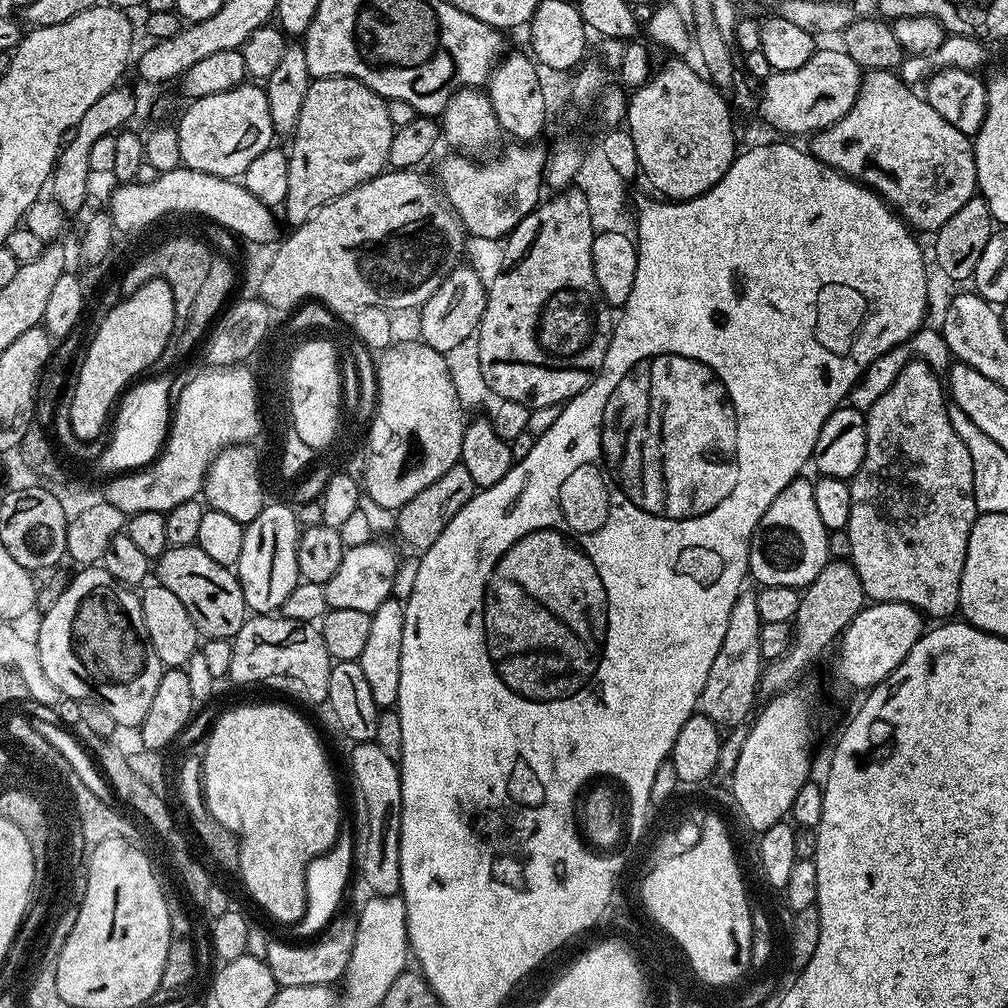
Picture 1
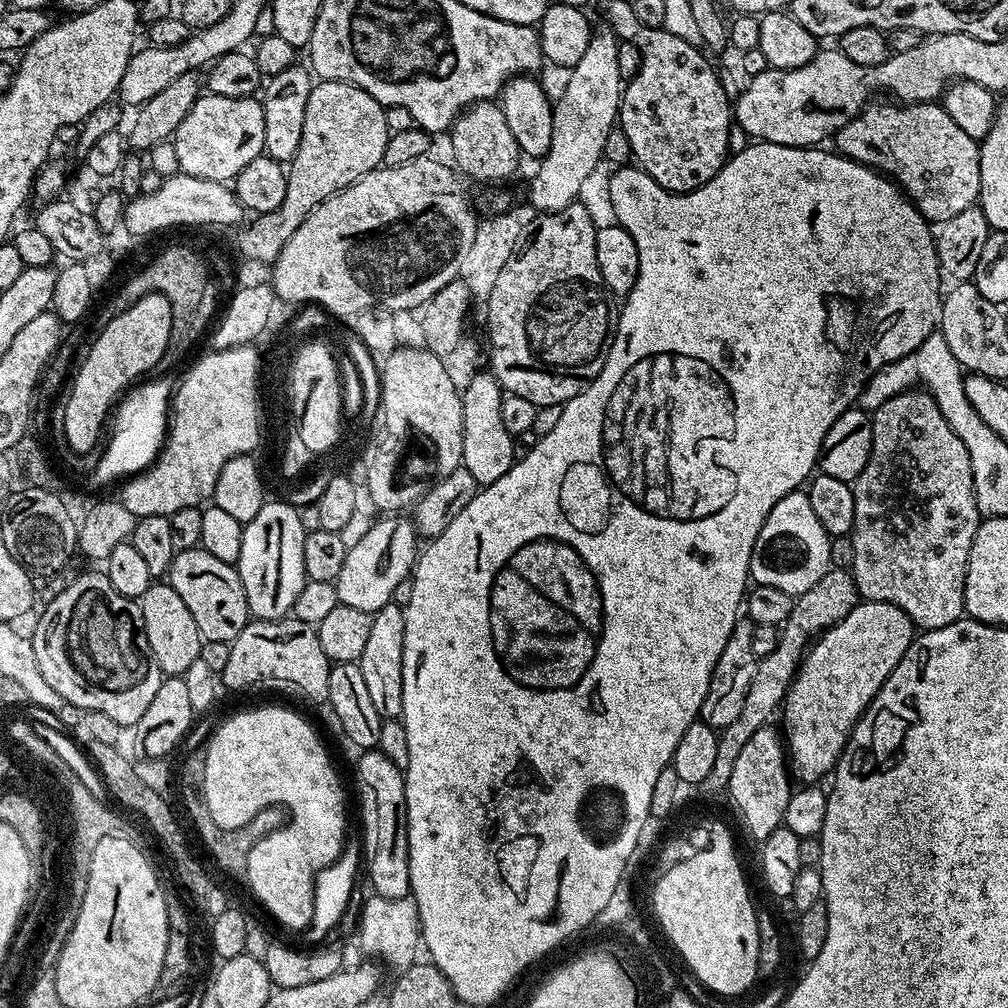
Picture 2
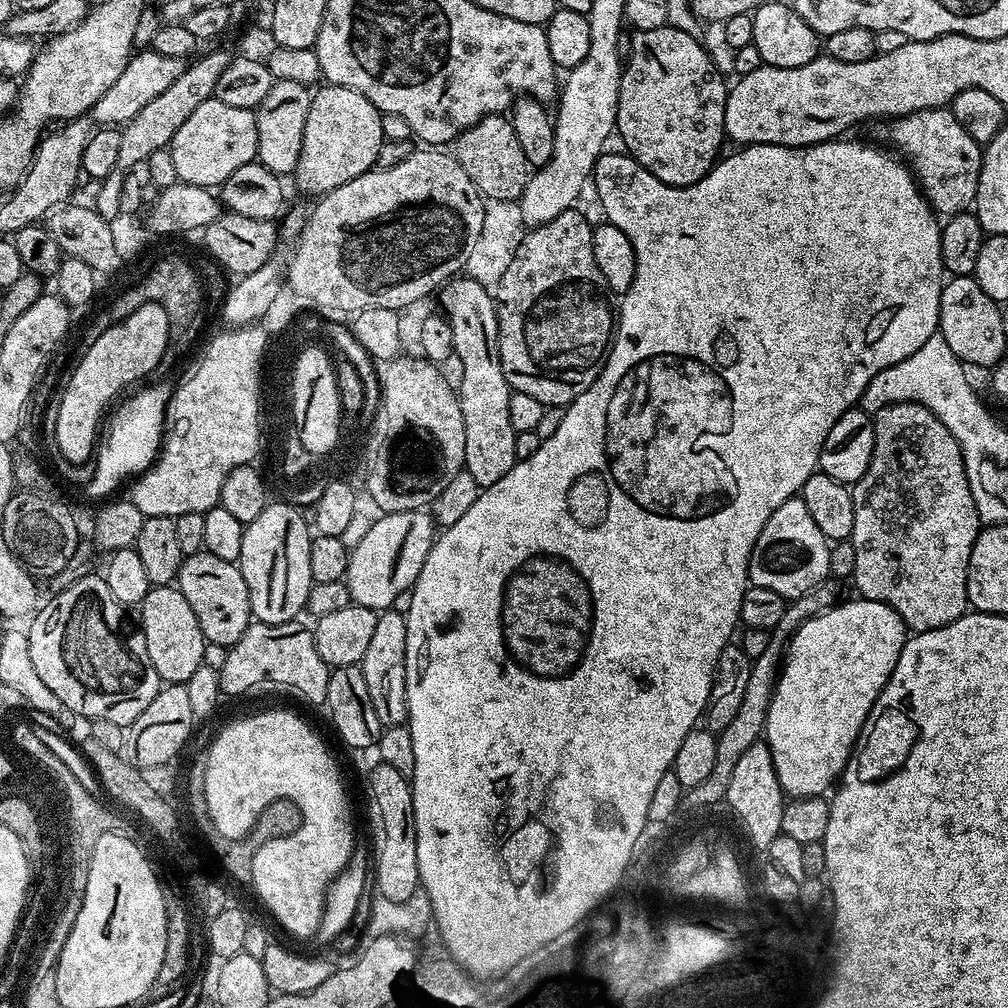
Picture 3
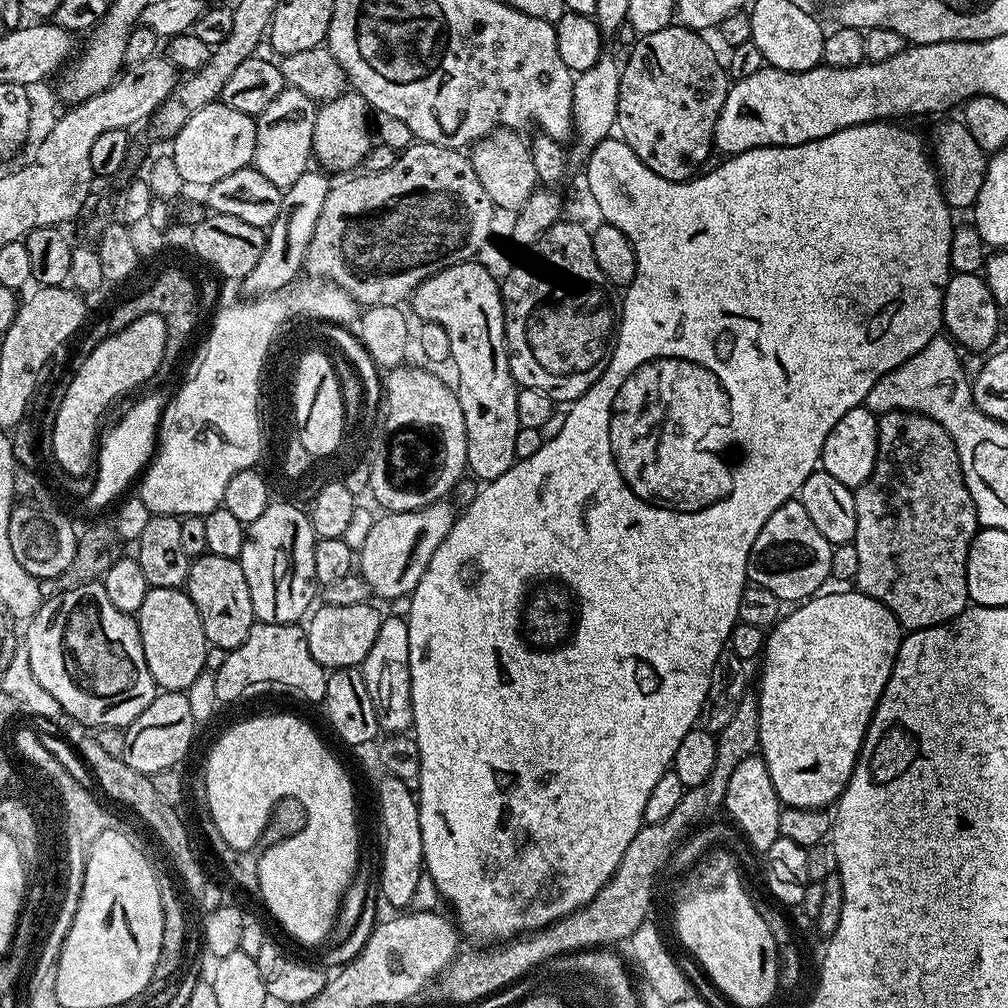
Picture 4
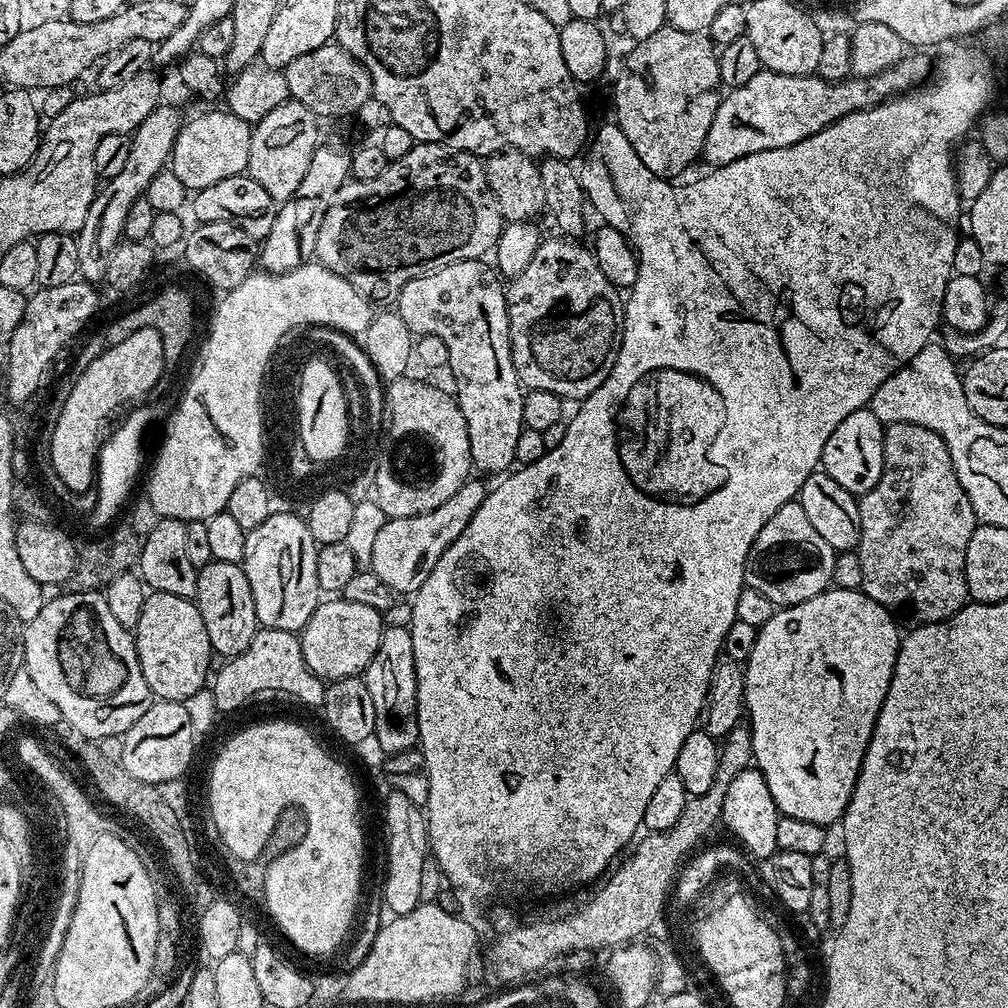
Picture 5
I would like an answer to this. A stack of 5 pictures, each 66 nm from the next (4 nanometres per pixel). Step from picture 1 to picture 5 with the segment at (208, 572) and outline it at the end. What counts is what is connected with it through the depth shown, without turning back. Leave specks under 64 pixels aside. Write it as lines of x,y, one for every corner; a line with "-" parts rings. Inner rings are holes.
213,560
199,569
194,603
202,614
202,622
206,622
206,634
210,634
212,650
231,658
250,646
258,625
254,594
250,594
250,582
246,582
246,574
240,564

